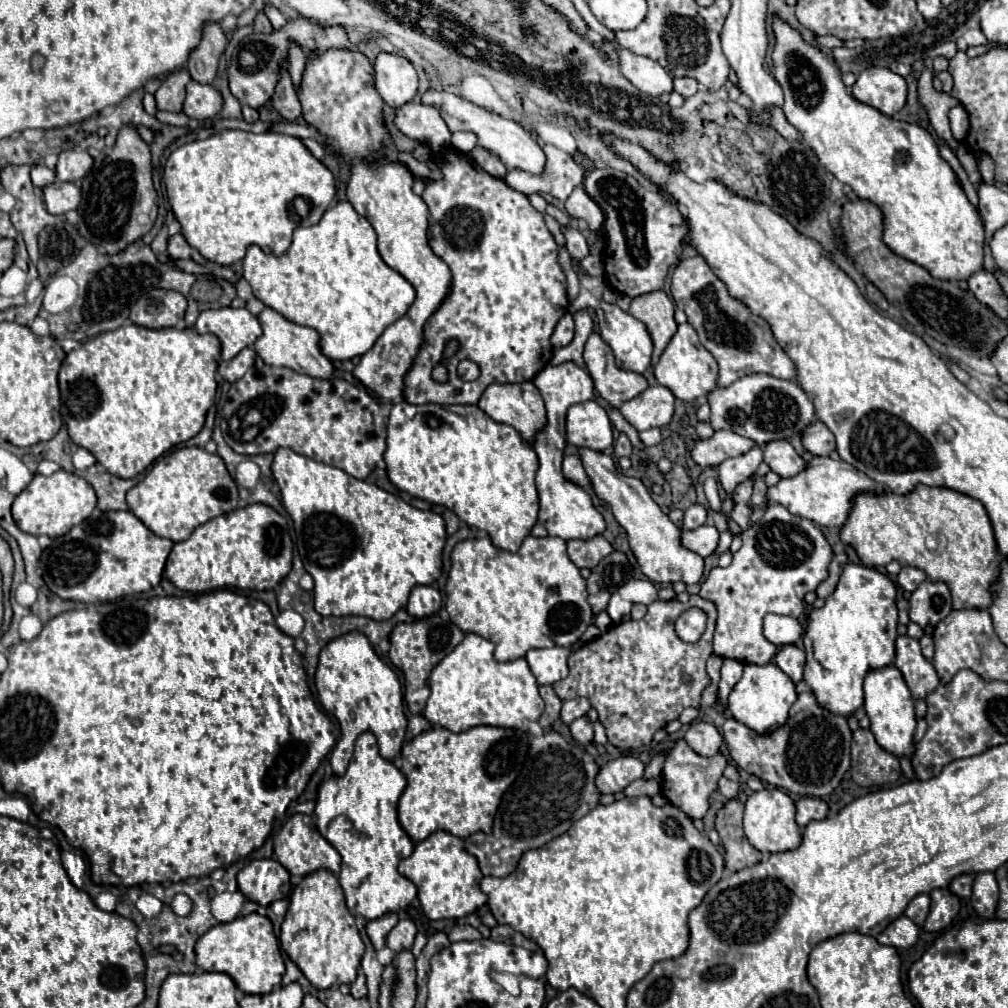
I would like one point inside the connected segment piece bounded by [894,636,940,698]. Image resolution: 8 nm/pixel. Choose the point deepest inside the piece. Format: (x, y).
(920, 676)

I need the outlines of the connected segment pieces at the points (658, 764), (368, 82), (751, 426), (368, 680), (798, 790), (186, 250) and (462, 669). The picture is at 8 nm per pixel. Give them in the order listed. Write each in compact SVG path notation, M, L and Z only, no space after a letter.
M656 754L656 756L652 756L649 763L646 765L644 777L648 780L652 780L659 776L662 772L662 754Z
M330 48L322 54L312 52L302 72L298 100L302 104L304 120L324 136L326 148L332 154L342 156L348 164L348 202L376 230L378 252L382 260L400 272L416 290L416 300L410 310L384 330L384 334L360 358L358 366L352 372L354 378L358 378L370 392L374 392L380 402L402 402L404 376L412 368L414 358L424 344L424 324L440 308L450 292L450 268L432 252L428 244L428 206L420 196L412 192L414 176L408 166L400 160L378 164L372 156L378 150L392 146L392 134L386 128L382 116L384 100L374 86L372 62L362 52L350 48Z
M750 374L728 388L716 388L708 394L712 408L710 424L714 430L730 430L764 446L772 440L790 440L802 434L814 420L814 406L796 382L780 380L768 374Z
M342 634L342 638L334 638L334 642L330 642L330 646L320 652L316 668L316 690L320 704L326 712L336 716L342 730L342 736L330 754L334 774L346 772L346 766L352 758L354 740L368 730L374 732L380 754L386 760L396 760L408 724L404 716L402 684L398 682L394 670L376 656L364 634Z
M802 692L798 696L794 706L790 708L788 720L790 722L774 732L756 734L748 726L736 722L734 718L728 718L722 734L730 748L730 756L740 768L768 784L786 788L788 792L800 796L822 798L840 784L844 772L850 768L852 730L848 728L848 720L844 716L832 716L824 712L816 704L812 692Z
M176 234L176 236L172 236L172 238L168 240L168 254L170 254L170 258L174 258L174 260L176 260L176 258L192 258L192 260L198 262L198 264L206 264L206 258L204 258L198 250L190 248L182 234Z
M466 634L464 640L432 670L428 686L430 698L424 708L424 718L430 724L452 732L464 732L474 726L496 726L528 732L528 724L538 720L544 702L538 694L538 684L524 658L512 662L496 662L494 646L478 634Z

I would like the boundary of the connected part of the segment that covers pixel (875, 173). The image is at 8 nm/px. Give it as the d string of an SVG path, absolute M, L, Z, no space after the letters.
M780 16L772 18L772 32L776 36L772 62L774 78L784 90L786 120L802 134L804 142L816 152L824 164L842 184L848 184L862 200L876 204L884 212L884 242L898 256L924 266L934 278L966 280L978 272L984 262L984 226L978 210L968 202L954 170L940 158L938 146L928 130L894 120L872 106L858 102L844 86L840 66L826 56L818 46L804 42L800 30L792 28Z

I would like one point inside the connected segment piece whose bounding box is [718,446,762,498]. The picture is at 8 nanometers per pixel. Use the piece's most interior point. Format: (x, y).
(734, 471)

